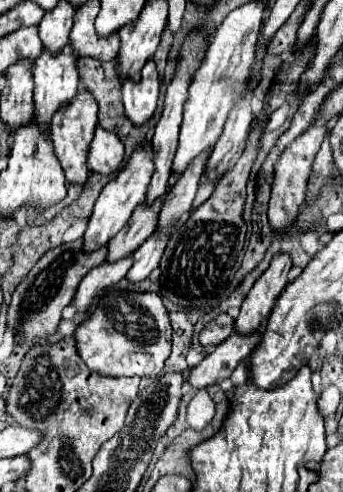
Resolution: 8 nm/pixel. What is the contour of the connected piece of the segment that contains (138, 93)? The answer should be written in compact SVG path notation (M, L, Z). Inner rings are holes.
M148 59L142 67L140 81L124 81L122 83L122 103L128 119L134 125L142 125L148 121L156 109L156 101L160 95L160 79L156 71L154 59Z

